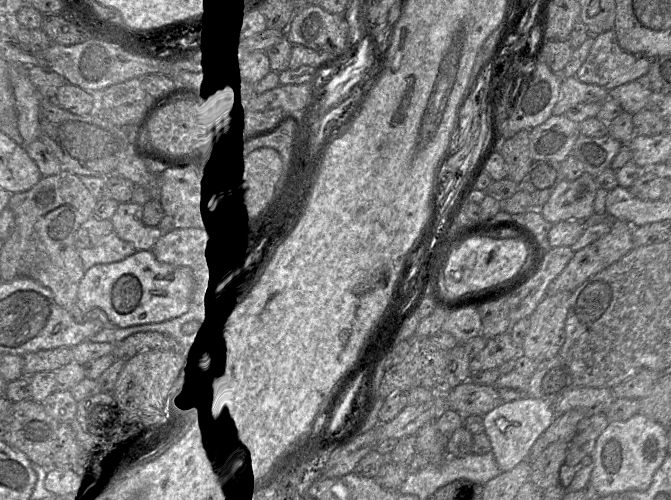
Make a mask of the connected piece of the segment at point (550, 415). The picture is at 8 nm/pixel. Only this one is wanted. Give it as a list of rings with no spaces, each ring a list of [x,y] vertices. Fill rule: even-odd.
[[[525,396],[512,402],[502,402],[483,416],[484,433],[491,443],[498,467],[507,472],[521,463],[528,452],[555,419],[552,406],[541,399]]]

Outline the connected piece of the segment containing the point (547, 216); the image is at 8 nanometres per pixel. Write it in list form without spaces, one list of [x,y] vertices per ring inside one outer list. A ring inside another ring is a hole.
[[[586,173],[574,181],[563,180],[540,209],[540,213],[549,224],[586,220],[594,213],[596,193],[595,177]]]

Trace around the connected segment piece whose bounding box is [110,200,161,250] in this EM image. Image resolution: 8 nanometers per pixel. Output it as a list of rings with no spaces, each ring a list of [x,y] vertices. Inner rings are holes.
[[[133,201],[119,202],[116,211],[110,218],[113,225],[113,232],[124,240],[129,241],[132,245],[149,245],[152,250],[152,245],[161,235],[161,230],[158,226],[146,225],[141,220],[141,204]]]

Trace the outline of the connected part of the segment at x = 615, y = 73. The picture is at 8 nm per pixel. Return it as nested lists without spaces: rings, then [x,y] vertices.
[[[611,29],[594,36],[594,43],[576,78],[584,84],[610,91],[645,76],[648,67],[648,57],[625,52]]]

